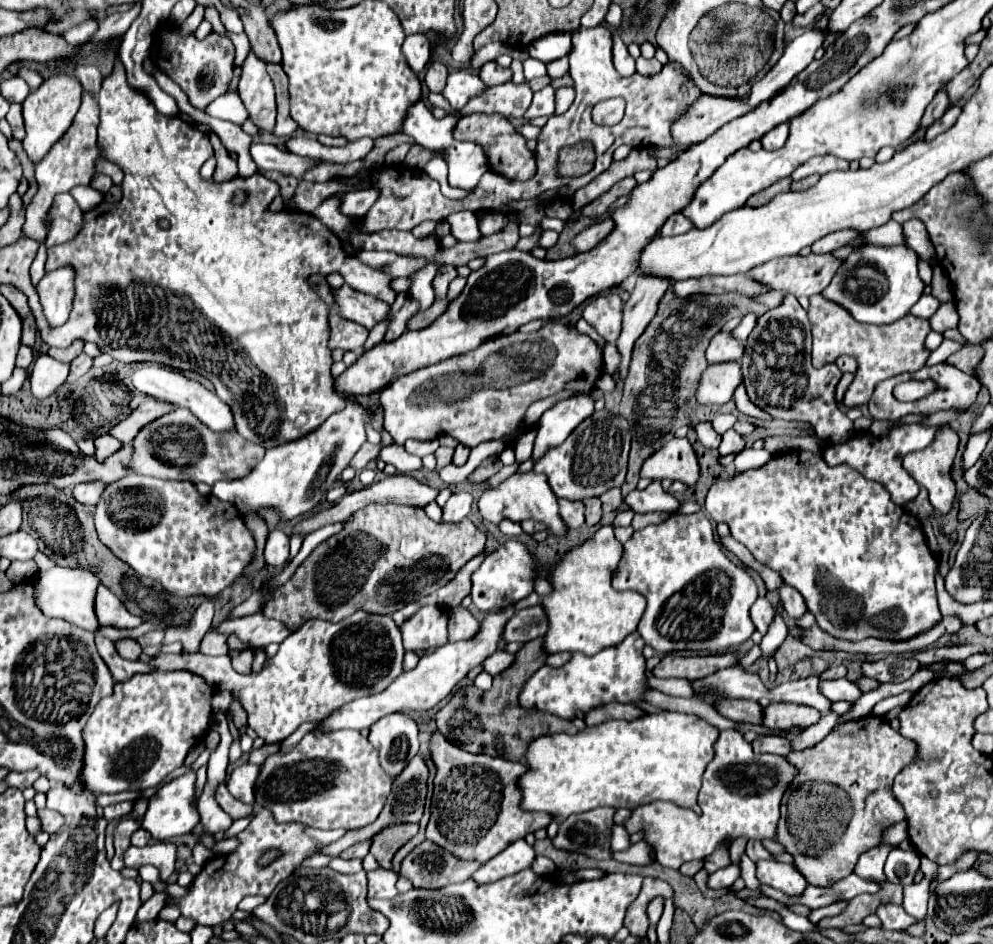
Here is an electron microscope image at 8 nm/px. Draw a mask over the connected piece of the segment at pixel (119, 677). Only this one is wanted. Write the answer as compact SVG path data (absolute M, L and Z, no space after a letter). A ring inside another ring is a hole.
M96 635L96 647L98 647L98 653L102 655L104 663L108 665L114 681L126 681L130 679L134 673L148 673L148 671L154 671L152 663L142 663L142 661L128 661L128 659L122 659L114 647L114 641L102 637L102 635Z

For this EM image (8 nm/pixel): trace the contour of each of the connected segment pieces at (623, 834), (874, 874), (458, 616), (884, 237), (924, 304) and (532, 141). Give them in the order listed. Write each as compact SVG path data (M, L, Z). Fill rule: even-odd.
M616 825L612 831L612 851L624 851L626 847L630 847L630 833L626 831L624 825Z
M878 845L878 847L862 853L858 863L856 863L854 873L858 877L864 877L864 879L870 877L870 879L876 879L876 881L886 881L884 873L882 873L882 869L884 869L884 856L888 856L893 848L890 845Z
M454 607L448 619L448 639L450 641L466 639L474 635L474 631L478 631L478 621L472 617L472 613L464 607Z
M890 219L887 223L864 233L866 243L878 247L905 245L902 225Z
M922 295L922 299L912 307L912 315L916 317L924 317L924 319L930 319L940 307L940 301L934 297L934 295Z
M526 123L522 127L518 127L518 133L522 133L526 139L528 139L528 147L530 149L536 149L536 143L538 143L538 135L540 135L540 127L534 127L532 123Z

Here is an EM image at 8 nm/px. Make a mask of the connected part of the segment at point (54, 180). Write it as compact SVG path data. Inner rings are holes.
M84 93L82 107L78 109L78 113L74 117L74 123L70 125L66 135L62 135L62 139L58 139L58 143L54 143L54 147L48 151L48 155L46 155L46 159L42 159L42 163L36 163L38 193L34 195L32 203L26 209L26 223L22 227L22 233L26 237L32 237L32 239L40 241L40 252L37 252L30 267L30 276L34 287L45 275L47 247L44 245L44 237L46 237L44 219L46 219L46 213L48 213L48 209L52 205L52 199L58 193L66 193L74 185L88 185L90 183L90 179L94 175L94 159L98 159L98 153L100 153L98 145L96 145L96 127L98 127L98 101L90 93ZM44 248L45 252L43 252Z

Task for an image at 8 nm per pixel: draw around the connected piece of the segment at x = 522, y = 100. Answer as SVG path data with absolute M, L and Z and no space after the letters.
M504 83L504 85L496 85L490 87L490 91L484 91L482 95L470 99L470 103L460 109L462 115L470 115L470 113L486 113L486 115L502 115L502 117L522 117L526 113L526 109L530 107L532 101L532 91L526 83L522 85L514 85Z

